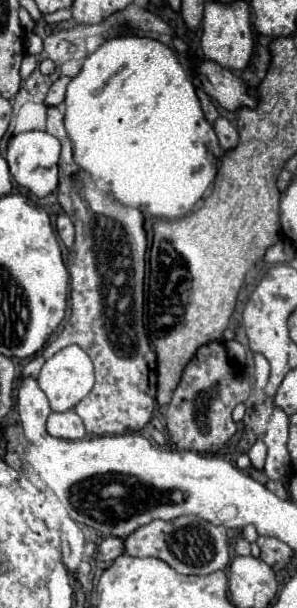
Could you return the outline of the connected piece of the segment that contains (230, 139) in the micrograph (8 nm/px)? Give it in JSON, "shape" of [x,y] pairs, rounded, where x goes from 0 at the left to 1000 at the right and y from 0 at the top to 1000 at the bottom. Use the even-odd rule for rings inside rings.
{"shape":[[[737,192],[737,196],[717,202],[717,209],[724,209],[724,219],[731,219],[731,225],[737,225],[737,235],[744,235],[744,245],[751,245],[751,248],[778,248],[778,245],[798,242],[798,235],[805,235],[805,219],[798,219],[798,212],[791,212],[758,192]]]}

